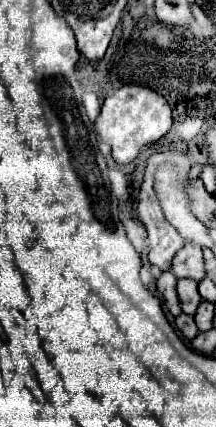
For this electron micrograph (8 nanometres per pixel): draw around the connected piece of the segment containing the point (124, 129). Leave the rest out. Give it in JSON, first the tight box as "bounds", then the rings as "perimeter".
{"bounds":[94,84,172,164],"perimeter":[[[126,84],[114,90],[102,106],[100,116],[94,122],[96,134],[112,146],[112,158],[118,164],[130,164],[144,146],[158,142],[172,126],[172,108],[166,98],[146,86]]]}

